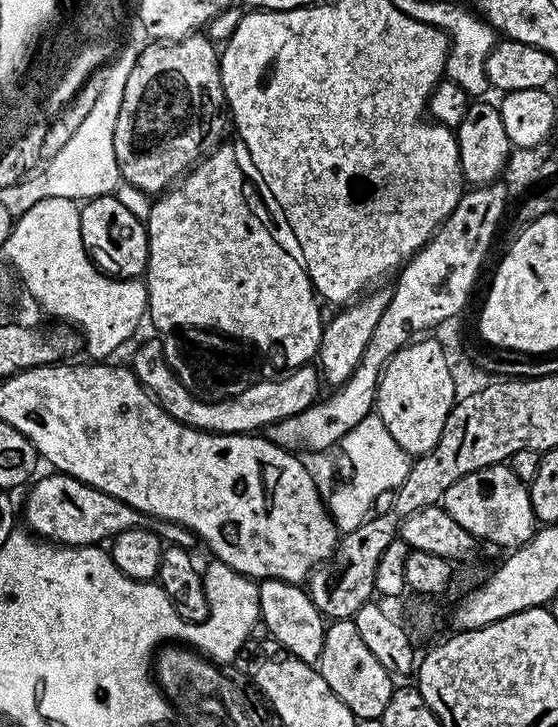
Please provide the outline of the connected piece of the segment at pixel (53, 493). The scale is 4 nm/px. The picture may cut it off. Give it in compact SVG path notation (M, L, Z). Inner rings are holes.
M52 470L49 473L49 476L41 475L27 489L29 492L24 500L24 516L22 512L22 520L29 524L25 525L39 539L70 548L87 548L111 541L113 536L122 534L122 530L141 527L142 514L126 502L89 484L83 484L65 472Z

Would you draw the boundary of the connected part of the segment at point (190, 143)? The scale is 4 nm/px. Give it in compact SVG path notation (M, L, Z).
M201 34L188 35L180 40L171 42L152 42L140 48L140 57L134 62L134 70L130 70L130 78L126 78L126 94L122 94L122 110L118 110L118 122L114 126L114 154L120 167L120 178L125 185L137 188L140 192L152 192L160 194L173 187L191 169L200 163L202 157L211 152L225 139L224 124L226 128L226 101L224 87L220 81L220 57L218 48L211 44Z

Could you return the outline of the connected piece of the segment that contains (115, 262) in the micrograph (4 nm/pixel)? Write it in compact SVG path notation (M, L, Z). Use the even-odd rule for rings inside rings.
M119 195L96 196L80 210L82 242L96 267L109 276L121 280L140 278L148 271L148 230L140 220L119 200Z

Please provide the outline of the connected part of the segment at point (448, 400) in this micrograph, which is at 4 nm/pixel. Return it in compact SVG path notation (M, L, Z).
M420 338L398 349L388 360L380 374L374 412L386 422L386 430L390 430L394 442L415 458L434 450L456 401L454 381L442 346L435 338Z

